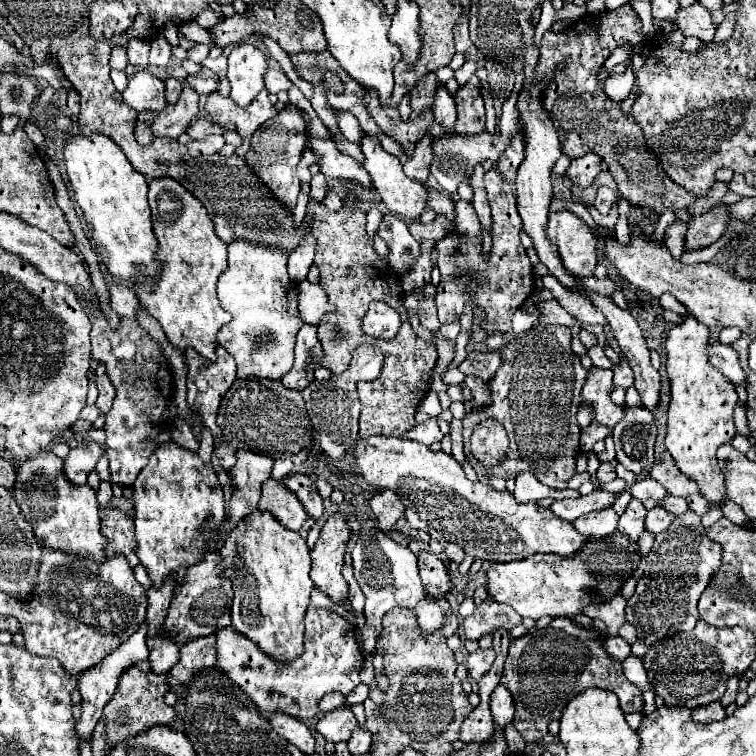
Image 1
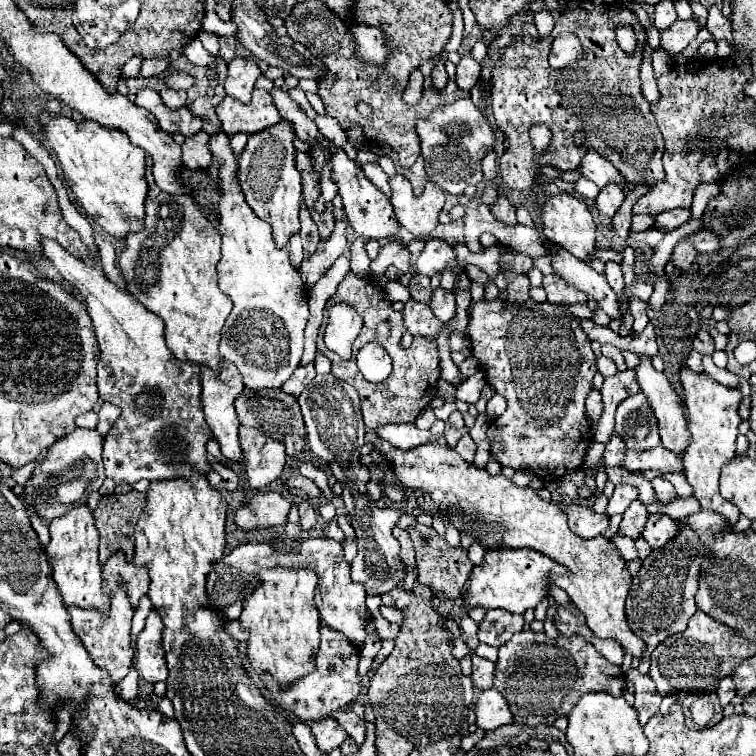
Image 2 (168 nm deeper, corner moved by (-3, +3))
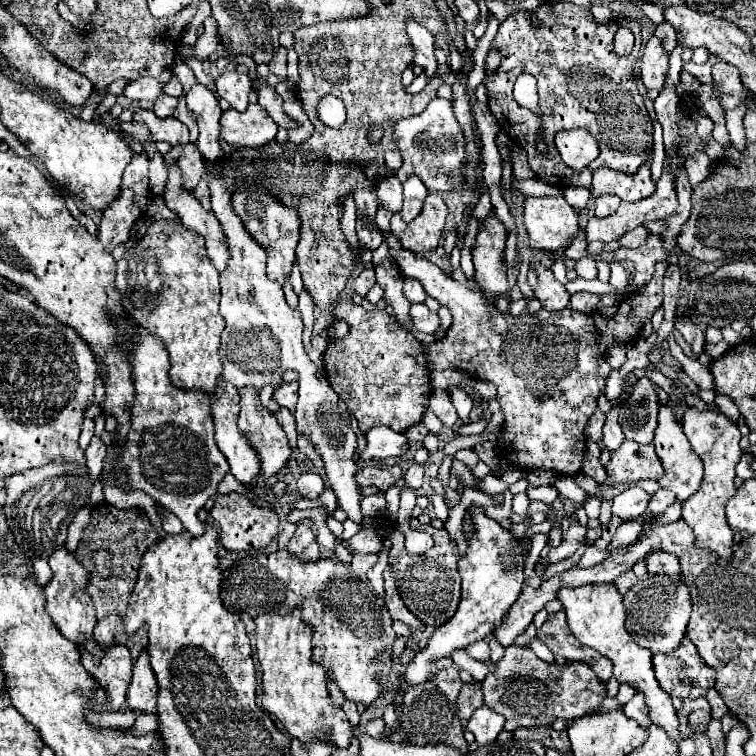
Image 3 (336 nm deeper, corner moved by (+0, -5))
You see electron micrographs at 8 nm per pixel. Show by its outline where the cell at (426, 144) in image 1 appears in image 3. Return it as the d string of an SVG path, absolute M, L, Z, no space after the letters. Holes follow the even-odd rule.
M407 177L407 181L403 183L403 209L401 209L405 221L415 219L421 213L425 197L427 197L427 189L419 181L419 177Z

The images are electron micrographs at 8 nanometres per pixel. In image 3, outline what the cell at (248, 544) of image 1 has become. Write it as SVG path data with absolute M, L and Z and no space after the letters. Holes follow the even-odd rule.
M299 607L287 615L263 613L255 619L255 649L263 671L263 709L275 715L289 735L309 741L309 739L329 739L339 747L349 747L355 729L351 727L347 715L341 707L329 701L325 687L325 669L313 661L313 627L303 621Z

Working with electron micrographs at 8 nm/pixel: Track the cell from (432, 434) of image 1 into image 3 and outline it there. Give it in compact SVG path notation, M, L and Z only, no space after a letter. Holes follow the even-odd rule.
M373 427L369 433L365 433L367 449L361 453L361 459L387 459L387 457L399 457L409 451L409 441L405 433L397 433L393 429L385 427Z

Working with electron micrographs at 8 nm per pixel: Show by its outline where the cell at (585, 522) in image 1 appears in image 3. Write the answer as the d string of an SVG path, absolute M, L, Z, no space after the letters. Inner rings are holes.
M573 523L565 533L563 533L563 541L557 549L551 549L549 551L549 561L557 563L561 559L567 559L571 557L583 543L585 543L585 535L587 535L587 527L579 525L579 523Z

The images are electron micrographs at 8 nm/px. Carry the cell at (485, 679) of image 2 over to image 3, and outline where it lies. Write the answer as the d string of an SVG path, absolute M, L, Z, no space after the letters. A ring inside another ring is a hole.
M477 679L463 683L461 693L457 697L457 709L459 709L459 719L469 719L473 715L475 709L479 709L483 705L483 697L481 697L481 685Z

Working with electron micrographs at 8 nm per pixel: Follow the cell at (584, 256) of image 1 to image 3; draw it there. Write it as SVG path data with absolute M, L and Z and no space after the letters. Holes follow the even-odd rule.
M563 195L527 197L523 207L531 249L557 251L579 235L579 215Z

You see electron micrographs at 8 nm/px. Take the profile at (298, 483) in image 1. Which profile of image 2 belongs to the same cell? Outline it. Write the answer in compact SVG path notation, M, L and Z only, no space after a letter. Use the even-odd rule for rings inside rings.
M300 501L298 503L298 511L300 511L300 527L302 531L310 531L318 520L318 511L316 505L310 501Z

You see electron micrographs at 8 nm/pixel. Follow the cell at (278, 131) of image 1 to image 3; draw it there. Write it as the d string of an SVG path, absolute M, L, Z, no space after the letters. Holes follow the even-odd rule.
M239 187L237 193L233 193L233 207L241 217L245 229L267 249L269 255L267 277L271 281L283 283L285 277L291 273L291 265L295 261L295 247L299 241L301 221L297 209L281 205L281 201L277 201L277 197L271 197L267 191L259 193L259 189L243 189L243 187Z

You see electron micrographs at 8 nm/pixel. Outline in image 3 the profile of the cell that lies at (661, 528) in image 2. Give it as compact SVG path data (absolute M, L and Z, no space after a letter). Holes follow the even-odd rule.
M647 553L645 557L649 573L667 573L673 581L679 577L679 561L673 553Z

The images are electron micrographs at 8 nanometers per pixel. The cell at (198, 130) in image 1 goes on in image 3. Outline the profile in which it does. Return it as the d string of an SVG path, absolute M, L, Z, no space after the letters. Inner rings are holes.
M137 109L133 113L135 121L143 121L147 123L153 141L165 141L169 145L185 145L189 143L189 129L175 117L167 117L167 119L159 119L153 109Z

